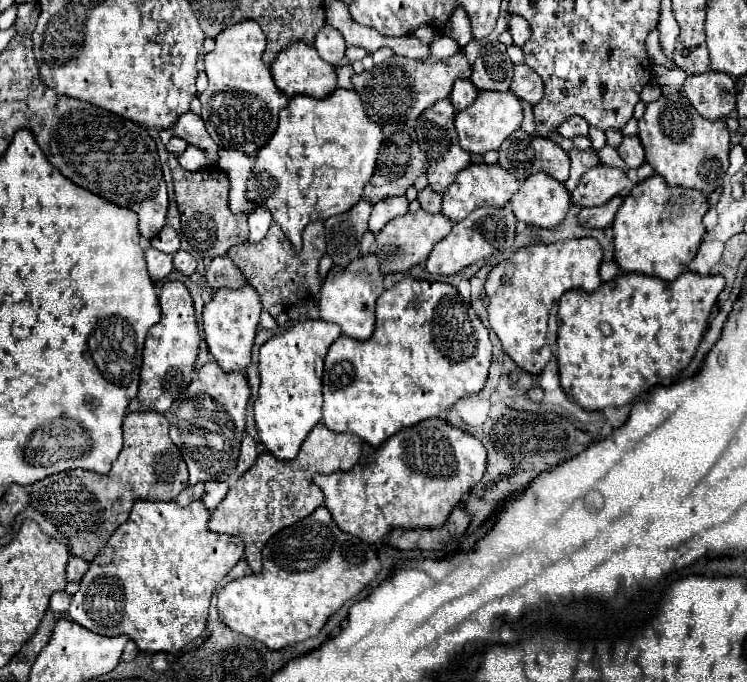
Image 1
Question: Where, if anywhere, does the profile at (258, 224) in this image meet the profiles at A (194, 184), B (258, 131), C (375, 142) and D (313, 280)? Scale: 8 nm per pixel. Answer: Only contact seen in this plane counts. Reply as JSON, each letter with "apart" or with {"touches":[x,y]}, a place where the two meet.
{"A":{"touches":[248,229]},"B":"apart","C":{"touches":[267,210]},"D":{"touches":[262,238]}}

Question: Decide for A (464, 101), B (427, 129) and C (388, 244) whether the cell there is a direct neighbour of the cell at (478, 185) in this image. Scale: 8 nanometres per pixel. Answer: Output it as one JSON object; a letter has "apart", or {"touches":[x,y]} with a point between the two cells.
{"A":"apart","B":{"touches":[455,178]},"C":{"touches":[447,217]}}

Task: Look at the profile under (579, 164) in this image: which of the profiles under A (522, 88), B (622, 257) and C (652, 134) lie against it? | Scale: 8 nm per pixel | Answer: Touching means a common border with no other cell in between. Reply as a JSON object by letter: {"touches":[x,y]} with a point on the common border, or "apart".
{"A":"apart","B":"apart","C":"apart"}

